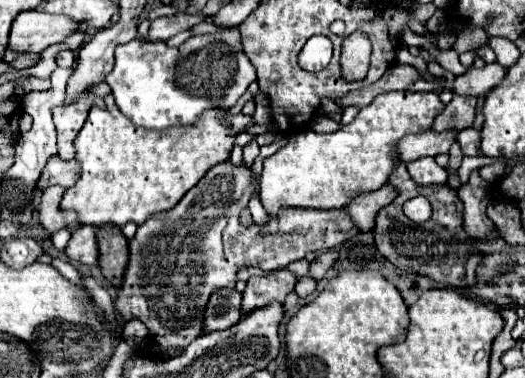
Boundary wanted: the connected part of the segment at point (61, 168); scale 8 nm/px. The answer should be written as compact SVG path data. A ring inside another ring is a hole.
M57 155L51 157L37 181L35 193L43 193L51 185L61 185L61 187L73 187L77 181L79 165L75 161L63 161Z

